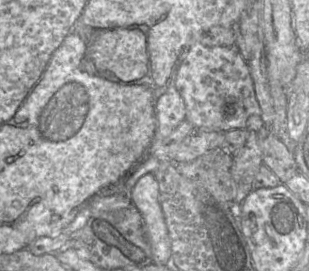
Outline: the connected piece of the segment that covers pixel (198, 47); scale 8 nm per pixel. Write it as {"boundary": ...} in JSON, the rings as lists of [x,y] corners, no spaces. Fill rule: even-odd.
{"boundary":[[[214,26],[201,34],[180,64],[179,76],[184,77],[185,90],[178,90],[185,103],[186,121],[195,128],[221,133],[247,129],[248,118],[261,113],[250,68],[236,41],[235,26]]]}

